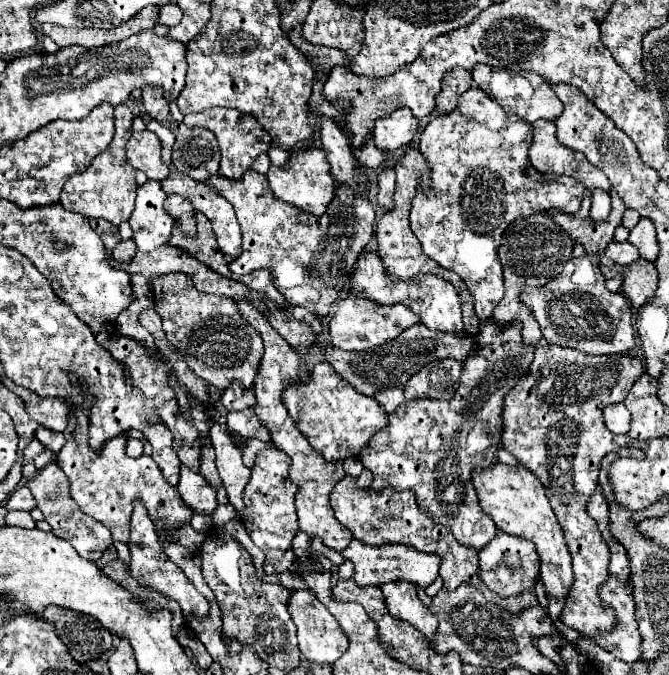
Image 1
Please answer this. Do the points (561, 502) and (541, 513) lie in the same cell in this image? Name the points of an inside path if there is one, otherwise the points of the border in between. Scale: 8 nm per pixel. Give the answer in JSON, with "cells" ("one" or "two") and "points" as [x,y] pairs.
{"cells":"two","points":[[520,464],[524,465],[541,480],[551,507],[561,524],[561,529],[572,557],[572,568],[575,576],[575,582],[572,584],[572,587]]}

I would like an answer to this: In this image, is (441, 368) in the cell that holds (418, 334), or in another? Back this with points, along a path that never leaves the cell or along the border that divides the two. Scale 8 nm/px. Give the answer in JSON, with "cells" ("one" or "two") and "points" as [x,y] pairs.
{"cells":"two","points":[[403,388],[413,375],[416,375],[427,363],[435,359],[451,358],[462,362]]}

